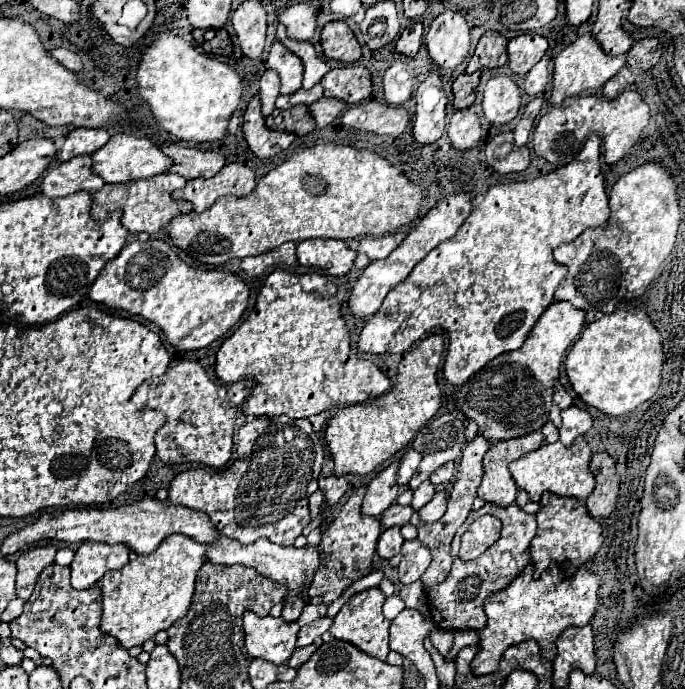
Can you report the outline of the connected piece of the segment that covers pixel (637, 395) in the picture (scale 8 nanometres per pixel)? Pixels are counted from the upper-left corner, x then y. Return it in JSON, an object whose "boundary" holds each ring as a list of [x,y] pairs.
{"boundary":[[[619,306],[613,314],[591,322],[565,358],[567,378],[577,396],[609,416],[621,416],[647,402],[661,384],[661,336],[641,308]]]}

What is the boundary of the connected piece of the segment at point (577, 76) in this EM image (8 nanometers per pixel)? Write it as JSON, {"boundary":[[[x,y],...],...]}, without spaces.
{"boundary":[[[591,34],[579,36],[573,44],[569,44],[559,56],[555,58],[555,68],[553,68],[553,92],[551,92],[551,106],[561,106],[565,98],[577,96],[585,90],[595,90],[601,88],[609,78],[613,78],[619,68],[625,64],[625,56],[611,58],[607,56],[601,46],[595,42]]]}

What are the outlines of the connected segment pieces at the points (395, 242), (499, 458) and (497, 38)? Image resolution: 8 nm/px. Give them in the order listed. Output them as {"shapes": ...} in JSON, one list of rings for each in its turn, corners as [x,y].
{"shapes":[[[[405,232],[387,234],[387,236],[379,236],[379,238],[363,238],[363,240],[359,240],[357,252],[367,254],[371,260],[387,258],[401,244],[403,238],[405,238]]],[[[531,432],[523,438],[501,440],[491,444],[483,458],[483,482],[477,490],[477,496],[483,502],[491,502],[495,506],[509,506],[515,502],[517,486],[509,474],[509,462],[521,458],[523,454],[533,452],[543,444],[541,432]]],[[[485,32],[467,66],[467,74],[507,64],[507,40],[499,32]]]]}

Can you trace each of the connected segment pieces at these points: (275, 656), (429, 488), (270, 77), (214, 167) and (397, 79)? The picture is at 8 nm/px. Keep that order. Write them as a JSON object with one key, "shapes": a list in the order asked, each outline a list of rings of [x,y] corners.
{"shapes":[[[[255,612],[243,614],[245,648],[251,658],[263,658],[273,664],[283,664],[295,652],[299,634],[297,622],[287,622],[273,616],[257,616]]],[[[425,480],[415,492],[413,492],[413,502],[411,502],[411,508],[413,510],[421,510],[429,500],[431,500],[431,496],[435,494],[435,486],[429,482],[429,480]]],[[[265,70],[265,74],[261,76],[261,90],[259,90],[259,98],[263,104],[263,116],[271,116],[271,112],[275,110],[275,100],[279,96],[279,74]]],[[[157,140],[157,144],[173,160],[169,172],[181,174],[187,180],[191,180],[191,178],[211,178],[225,166],[225,156],[217,150],[203,152],[203,150],[187,148],[187,146],[181,146],[181,144],[167,144],[167,142],[161,142],[161,140]]],[[[395,62],[383,76],[385,100],[393,106],[401,106],[411,98],[413,92],[413,74],[409,72],[405,62]]]]}

